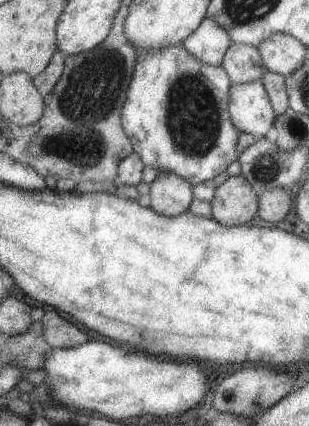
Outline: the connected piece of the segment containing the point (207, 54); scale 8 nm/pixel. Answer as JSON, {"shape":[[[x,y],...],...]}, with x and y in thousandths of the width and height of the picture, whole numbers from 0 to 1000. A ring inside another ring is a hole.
{"shape":[[[667,38],[589,101],[644,143],[670,153],[706,153],[718,148],[728,122],[748,106],[748,89],[731,68]]]}

